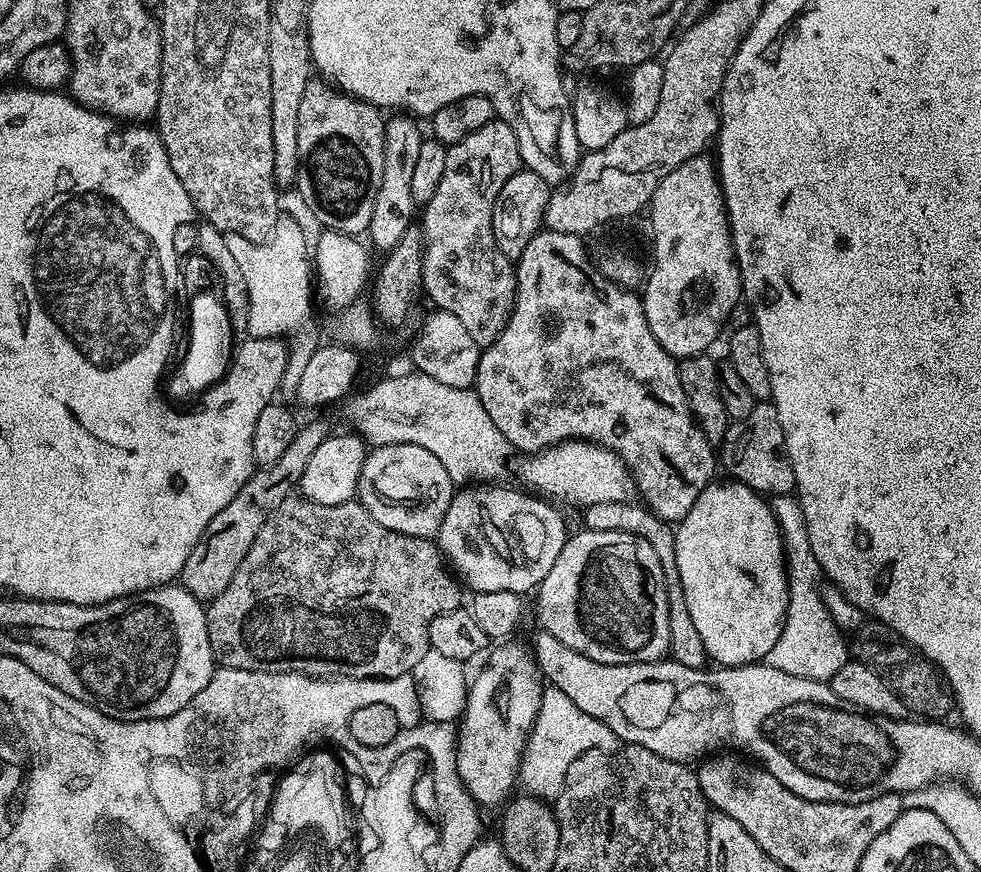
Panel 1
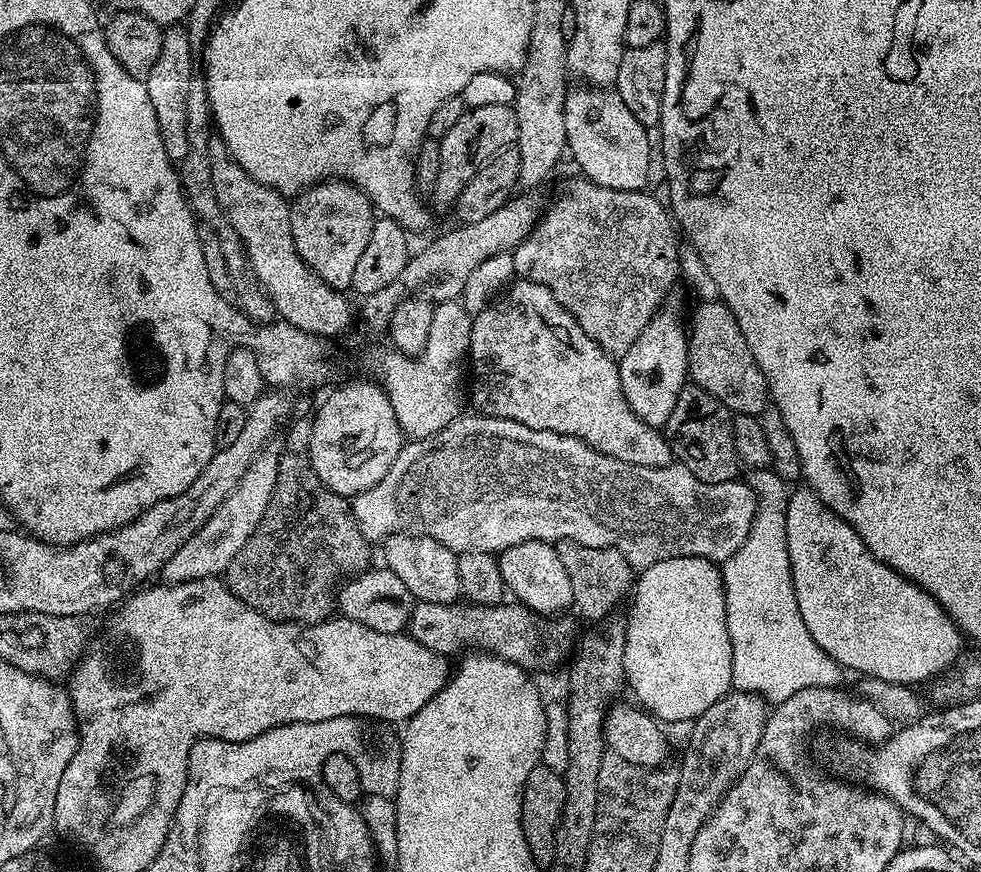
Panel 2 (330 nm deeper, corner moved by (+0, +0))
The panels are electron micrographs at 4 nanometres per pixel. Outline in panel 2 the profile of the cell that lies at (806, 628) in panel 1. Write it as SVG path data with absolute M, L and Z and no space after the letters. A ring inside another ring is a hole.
M771 467L753 468L746 483L756 495L756 513L750 534L729 560L723 561L726 622L732 643L732 688L753 692L779 706L798 690L819 684L839 688L846 670L806 630L798 614L794 578L790 570L790 550L786 546L786 502L789 485Z

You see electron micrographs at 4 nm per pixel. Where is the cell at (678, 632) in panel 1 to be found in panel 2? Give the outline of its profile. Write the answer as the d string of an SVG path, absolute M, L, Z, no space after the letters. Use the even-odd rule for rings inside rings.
M572 540L555 541L554 547L566 574L570 578L572 591L572 608L580 611L588 622L599 622L609 619L620 603L634 588L634 569L630 562L618 550L613 548L591 548L576 544Z

